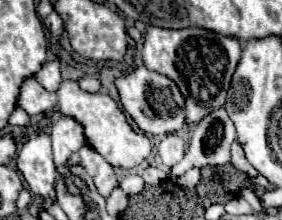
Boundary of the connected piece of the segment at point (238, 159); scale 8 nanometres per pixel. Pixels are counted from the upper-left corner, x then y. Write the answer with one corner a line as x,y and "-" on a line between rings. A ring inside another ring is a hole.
235,141
233,143
233,147
231,147
231,163
233,163
233,167
237,167
239,171
243,171
243,173
247,173
247,175
259,175
259,173
255,173
255,169
247,163
247,159
245,159
245,155
243,155
243,149
241,149
241,145

